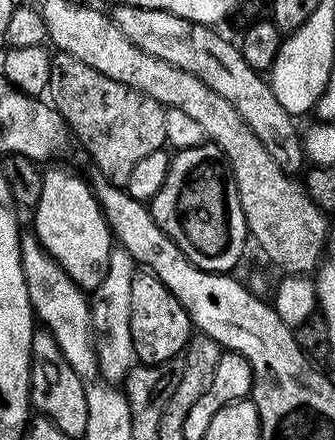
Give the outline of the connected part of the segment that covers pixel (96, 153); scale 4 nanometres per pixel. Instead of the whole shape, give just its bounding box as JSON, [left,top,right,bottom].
[47,51,167,185]

